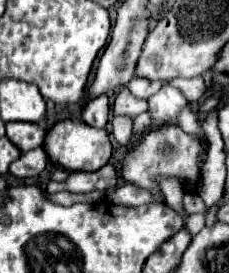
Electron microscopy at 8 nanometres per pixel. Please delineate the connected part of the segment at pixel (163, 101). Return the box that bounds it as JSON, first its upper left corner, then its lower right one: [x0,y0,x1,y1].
[149,84,187,126]

